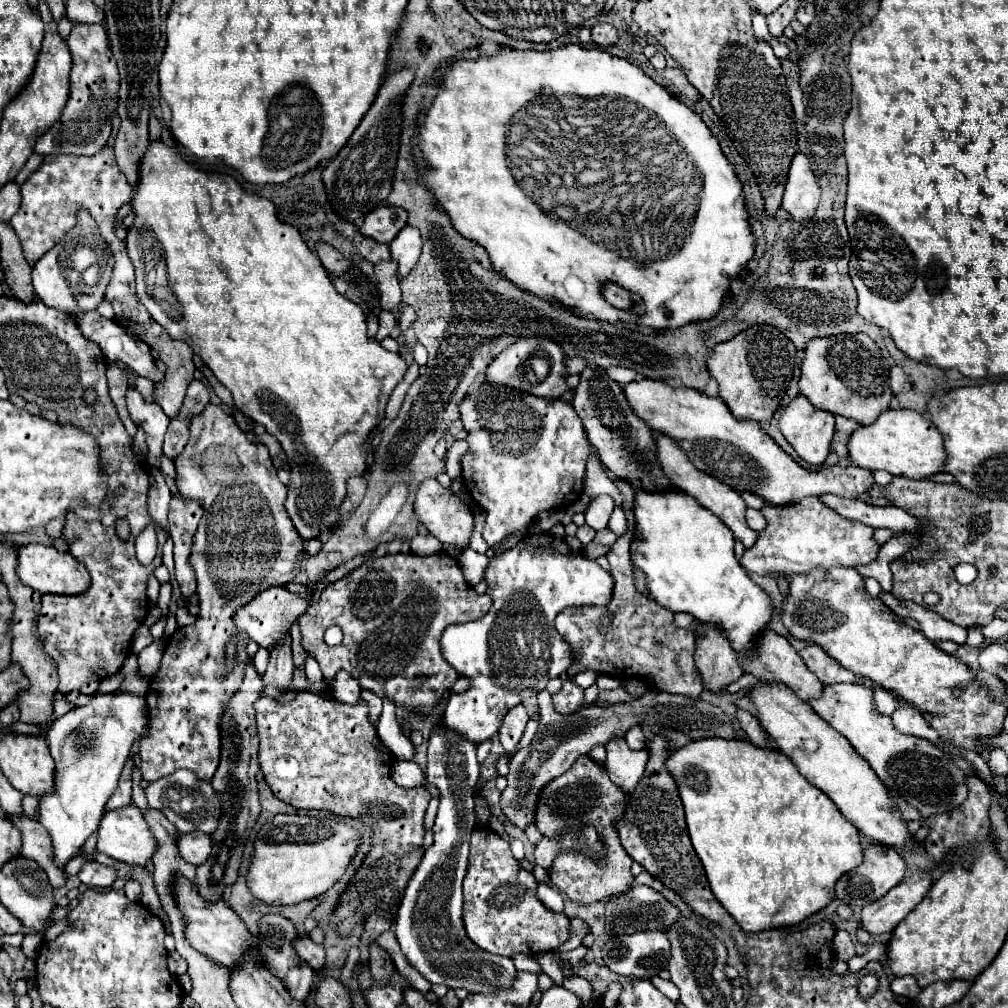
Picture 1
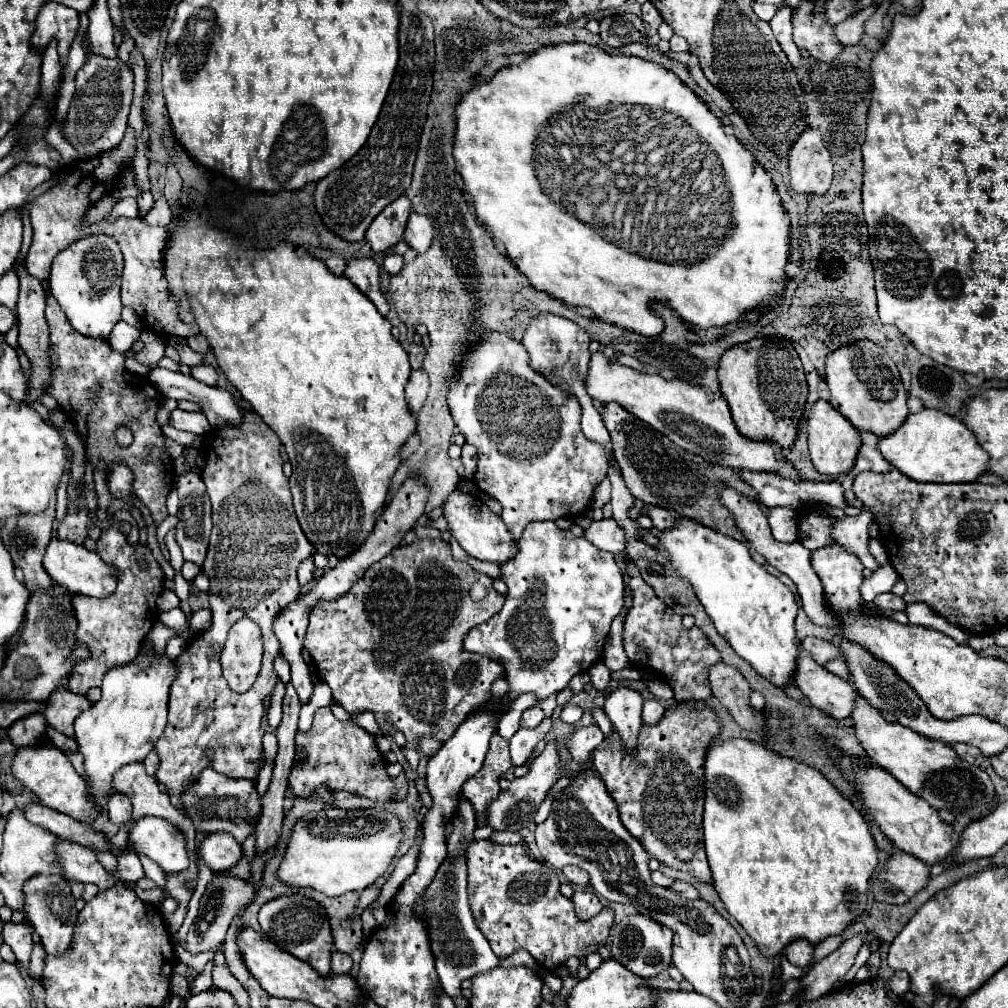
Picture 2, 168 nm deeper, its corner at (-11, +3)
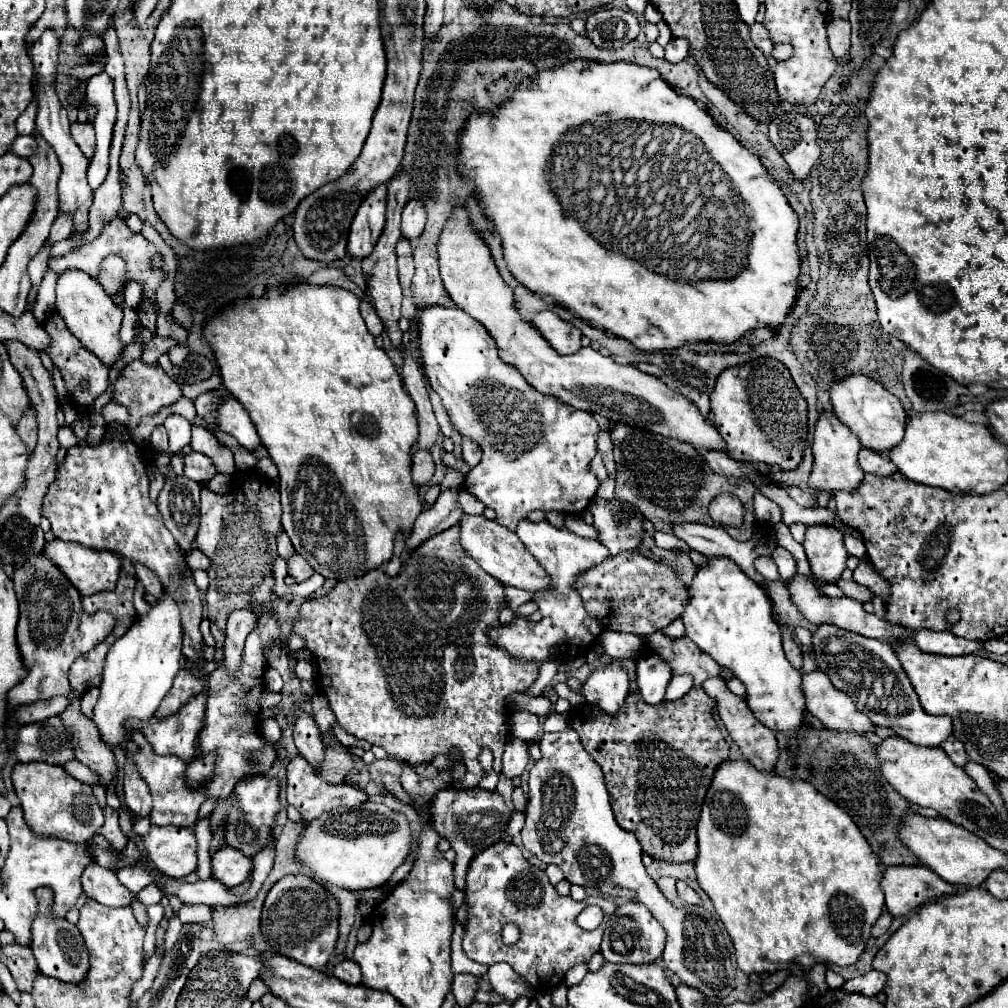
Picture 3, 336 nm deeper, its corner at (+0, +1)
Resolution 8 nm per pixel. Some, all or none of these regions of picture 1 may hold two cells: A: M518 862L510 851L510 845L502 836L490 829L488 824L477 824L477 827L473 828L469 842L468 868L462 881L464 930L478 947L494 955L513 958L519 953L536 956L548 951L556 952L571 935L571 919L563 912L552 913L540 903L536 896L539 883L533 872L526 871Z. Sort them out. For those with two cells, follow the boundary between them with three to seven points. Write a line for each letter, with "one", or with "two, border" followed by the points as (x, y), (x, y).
A: one

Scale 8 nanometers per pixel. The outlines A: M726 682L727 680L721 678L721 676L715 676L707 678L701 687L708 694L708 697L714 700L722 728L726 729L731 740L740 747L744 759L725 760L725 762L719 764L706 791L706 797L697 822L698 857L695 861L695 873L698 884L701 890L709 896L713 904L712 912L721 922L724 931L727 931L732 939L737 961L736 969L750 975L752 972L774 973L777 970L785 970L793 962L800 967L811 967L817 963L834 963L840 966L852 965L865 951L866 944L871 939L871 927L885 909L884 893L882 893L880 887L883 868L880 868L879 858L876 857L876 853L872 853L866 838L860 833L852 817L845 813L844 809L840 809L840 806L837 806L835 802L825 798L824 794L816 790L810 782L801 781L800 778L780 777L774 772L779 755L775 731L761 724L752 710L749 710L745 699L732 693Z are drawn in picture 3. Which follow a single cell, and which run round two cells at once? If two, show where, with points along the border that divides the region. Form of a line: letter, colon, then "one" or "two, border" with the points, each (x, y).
A: two, border (744, 759), (747, 759), (758, 769), (773, 771)

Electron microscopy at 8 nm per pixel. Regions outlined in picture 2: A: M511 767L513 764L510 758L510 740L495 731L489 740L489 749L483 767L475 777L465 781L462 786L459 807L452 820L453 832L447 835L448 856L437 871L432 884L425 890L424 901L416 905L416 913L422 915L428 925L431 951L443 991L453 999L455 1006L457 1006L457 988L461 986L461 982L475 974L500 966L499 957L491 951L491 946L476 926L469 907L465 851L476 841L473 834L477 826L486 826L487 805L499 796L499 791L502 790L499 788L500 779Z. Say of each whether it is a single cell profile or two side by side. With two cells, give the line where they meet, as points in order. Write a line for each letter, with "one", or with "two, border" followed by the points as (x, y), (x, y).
A: two, border (461, 796), (470, 801), (478, 825)

